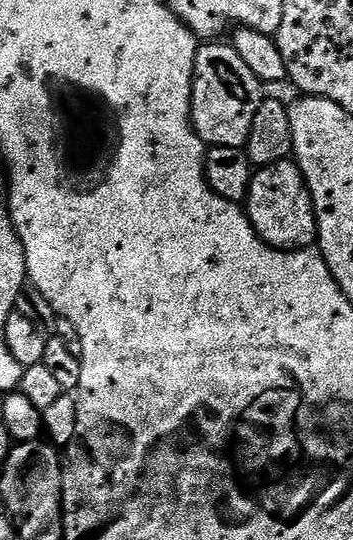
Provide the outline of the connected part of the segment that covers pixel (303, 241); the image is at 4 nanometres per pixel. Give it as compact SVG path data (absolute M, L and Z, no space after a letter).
M286 161L267 165L254 174L249 186L247 214L255 233L259 233L261 240L270 243L273 247L278 247L280 251L303 251L317 243L317 210L313 207L309 186L296 162Z

